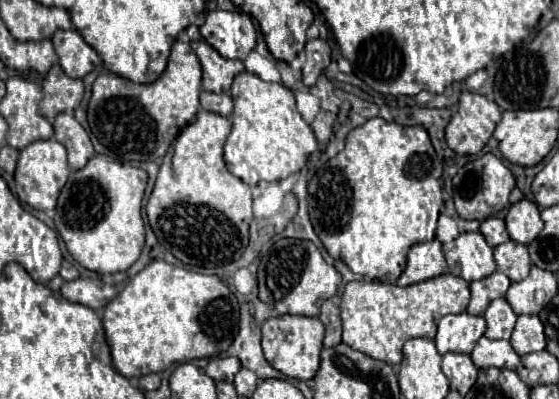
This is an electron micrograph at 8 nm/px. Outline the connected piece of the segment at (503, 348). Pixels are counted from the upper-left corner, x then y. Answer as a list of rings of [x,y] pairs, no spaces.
[[[480,337],[474,351],[470,353],[474,365],[478,369],[498,367],[498,369],[516,369],[520,363],[520,357],[512,349],[510,341],[492,341],[488,337]]]

